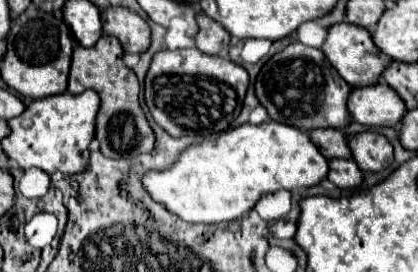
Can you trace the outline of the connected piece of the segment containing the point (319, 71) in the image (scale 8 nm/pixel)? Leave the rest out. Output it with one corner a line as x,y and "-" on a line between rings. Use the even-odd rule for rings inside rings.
300,42
288,44
280,54
276,52
262,66
256,76
254,90
272,120
290,124
304,132
328,126
342,128
350,116
346,108
350,86
342,80
342,76
318,48
310,48

